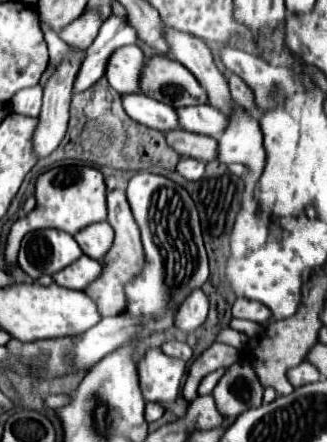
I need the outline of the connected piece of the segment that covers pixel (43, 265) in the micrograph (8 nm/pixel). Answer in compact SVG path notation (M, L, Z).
M41 229L27 233L21 241L19 267L31 277L53 275L83 255L73 235L59 229Z

